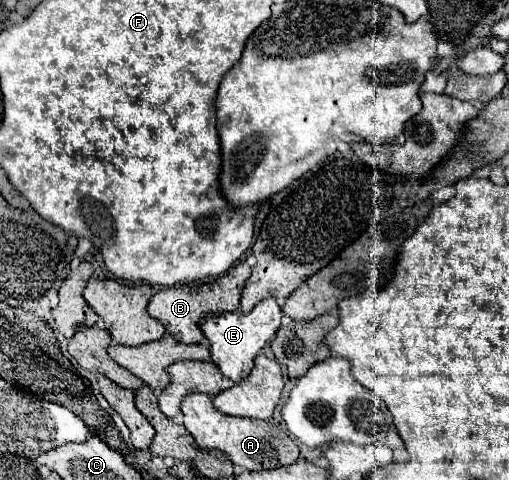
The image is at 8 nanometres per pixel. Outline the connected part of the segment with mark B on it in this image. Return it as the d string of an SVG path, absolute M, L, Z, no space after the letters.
M241 260L235 266L231 266L229 274L217 278L215 282L209 284L201 284L201 286L179 286L179 288L163 288L159 290L149 306L147 312L159 320L169 334L173 334L179 342L183 344L199 344L203 342L203 332L199 328L199 320L207 314L219 314L219 312L233 312L239 308L239 298L241 298L241 290L245 288L247 278L251 276L251 266Z

